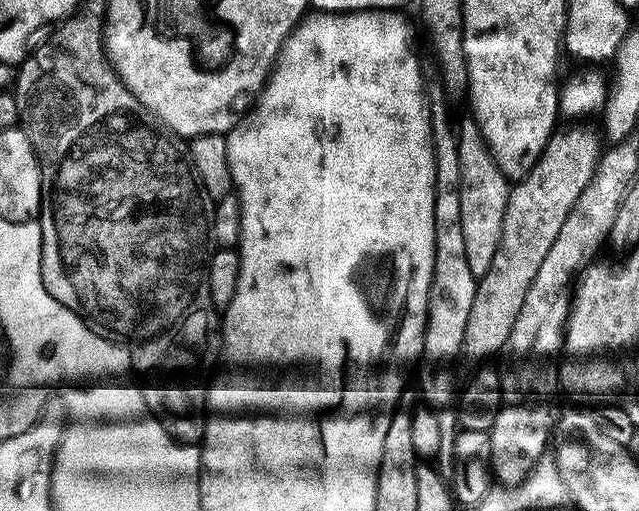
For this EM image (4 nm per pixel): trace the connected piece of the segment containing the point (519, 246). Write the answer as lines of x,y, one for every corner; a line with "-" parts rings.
583,122
571,125
572,128
560,127
552,132
533,170
529,170
522,180
511,184
497,254
493,254
493,263
483,276
478,277
475,286
473,310
469,310
469,322
465,324
464,357
483,360
494,352
502,353
545,254
549,253
553,242
557,242
557,234
561,234
565,218
569,218
573,206
595,177
599,159
605,151
604,145
599,145
600,133
586,128

